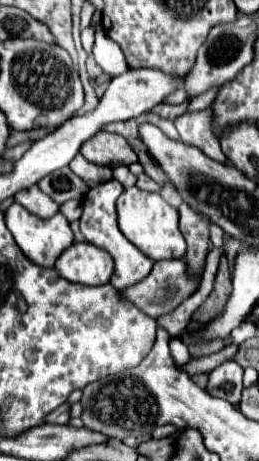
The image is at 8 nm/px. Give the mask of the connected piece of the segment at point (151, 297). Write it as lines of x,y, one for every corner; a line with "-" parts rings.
162,260
162,262
154,264
152,272
144,280
140,280
138,284
132,284
124,290
118,290
118,294
124,300
130,300
134,306
138,306
144,314
148,314
152,318
158,318
162,314
172,312
182,300
186,300
192,292
196,292
196,288
198,288
198,276
188,278
182,260

